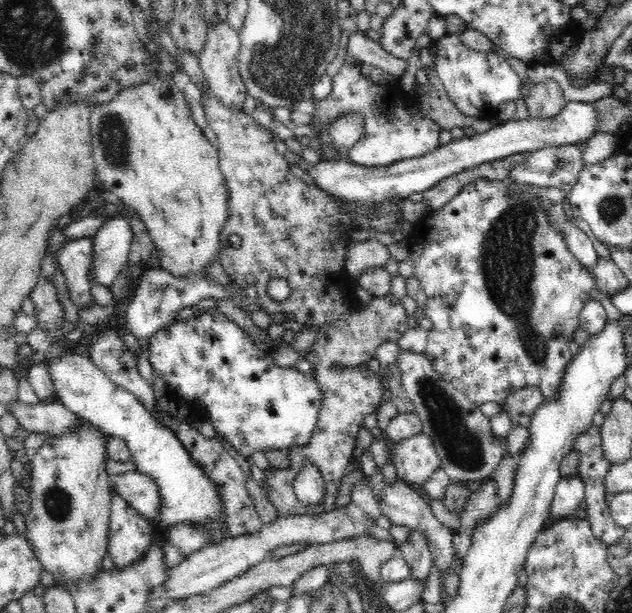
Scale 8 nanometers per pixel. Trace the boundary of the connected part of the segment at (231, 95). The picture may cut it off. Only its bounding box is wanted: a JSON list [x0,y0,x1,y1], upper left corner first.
[198,18,248,109]

